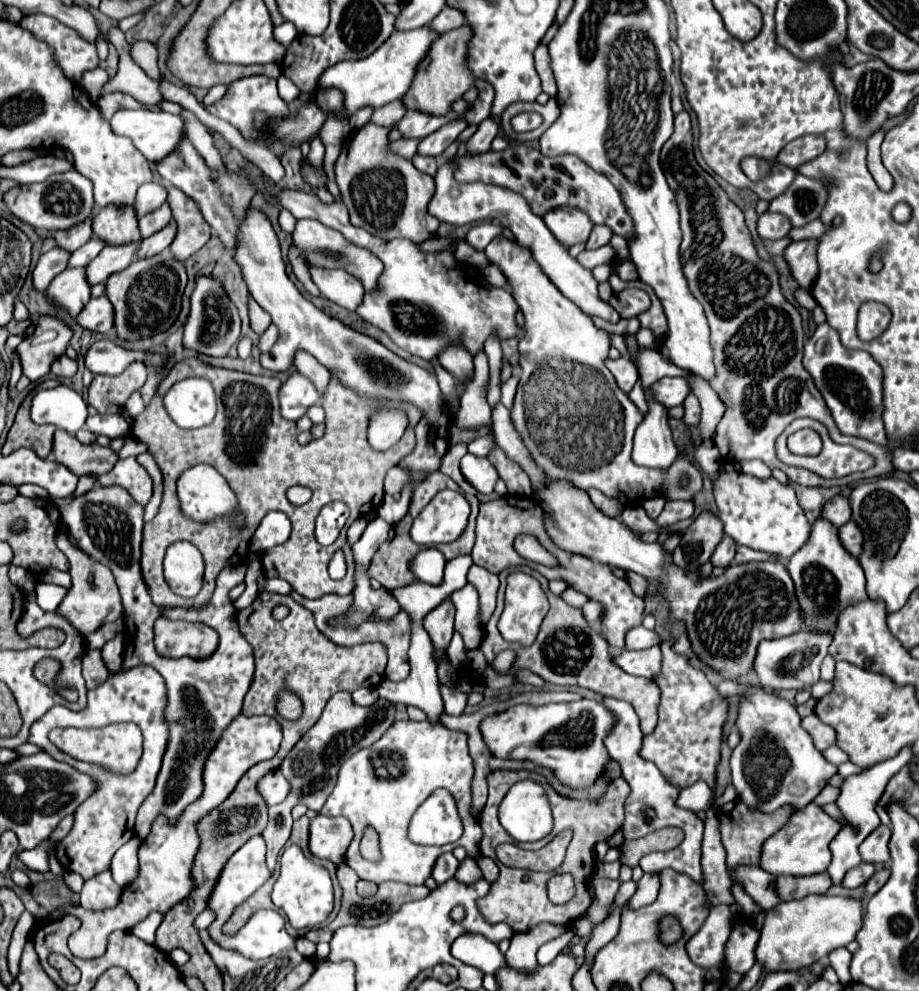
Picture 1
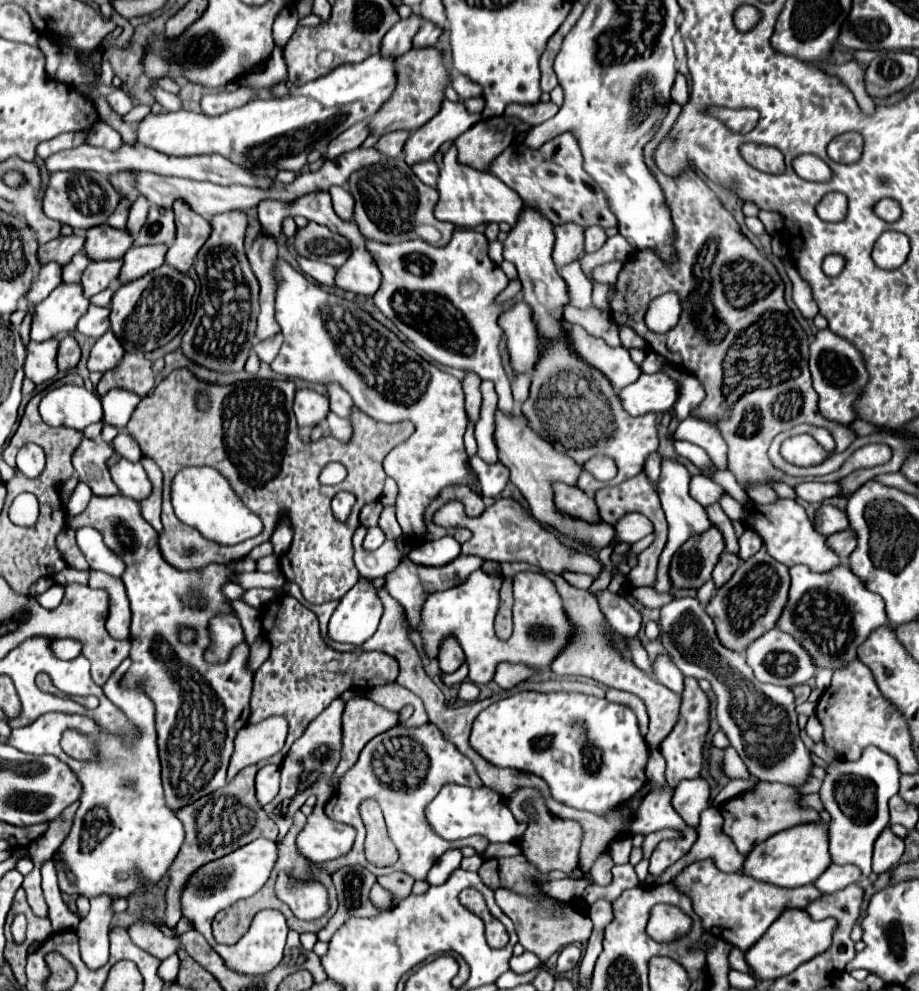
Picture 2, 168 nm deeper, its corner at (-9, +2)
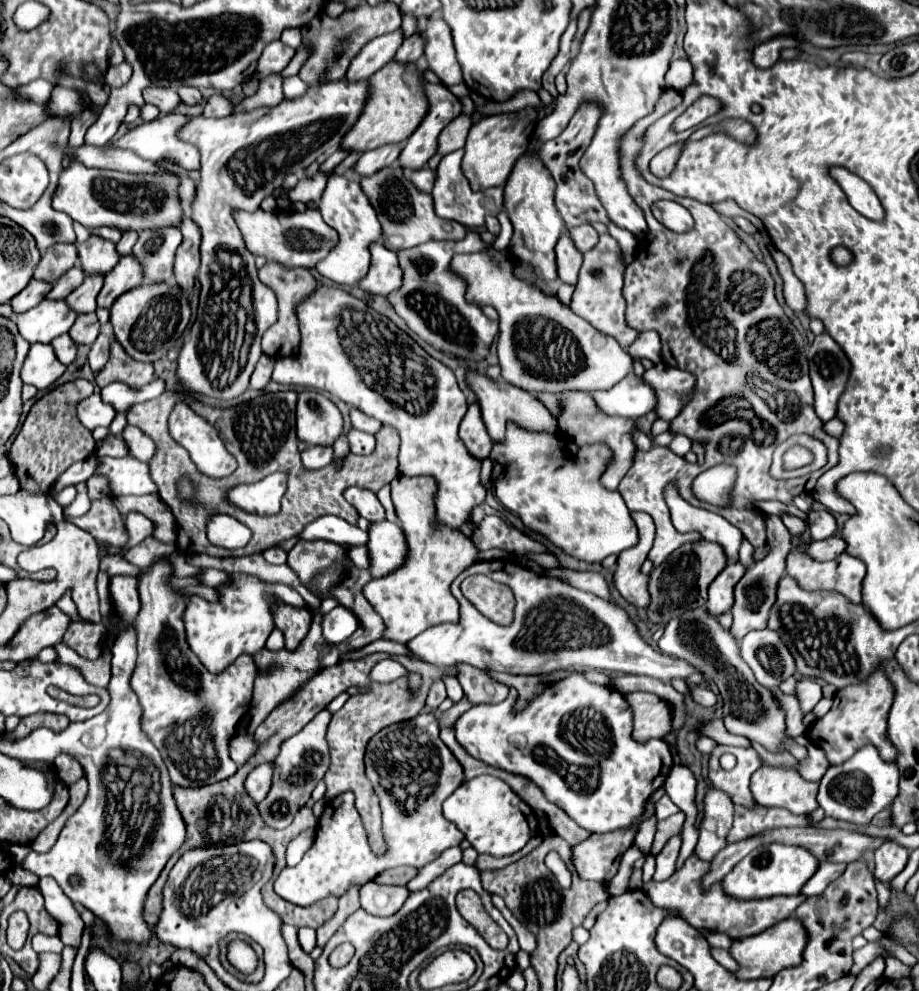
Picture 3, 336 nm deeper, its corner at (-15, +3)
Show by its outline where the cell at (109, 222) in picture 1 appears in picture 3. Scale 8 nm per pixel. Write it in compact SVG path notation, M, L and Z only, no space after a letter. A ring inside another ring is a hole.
M90 234L90 238L82 244L78 244L80 254L80 266L86 274L98 272L108 274L120 260L120 254L116 252L116 244L110 240L104 240L98 234Z

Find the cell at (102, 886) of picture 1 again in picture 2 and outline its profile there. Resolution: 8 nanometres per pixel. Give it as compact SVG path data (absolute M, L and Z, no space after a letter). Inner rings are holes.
M102 895L98 899L90 899L90 913L78 925L78 943L80 955L88 969L96 971L108 963L108 929L112 921L112 899Z

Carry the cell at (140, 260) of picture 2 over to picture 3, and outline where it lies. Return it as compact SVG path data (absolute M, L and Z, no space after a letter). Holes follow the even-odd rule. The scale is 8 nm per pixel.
M132 254L122 256L118 266L114 266L114 270L106 274L104 288L98 294L98 306L110 308L120 294L140 286L142 282L144 282L144 266Z

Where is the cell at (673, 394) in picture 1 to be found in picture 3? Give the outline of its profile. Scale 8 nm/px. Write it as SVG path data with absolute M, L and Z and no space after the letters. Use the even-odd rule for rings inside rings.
M628 374L628 378L618 382L614 388L592 392L592 396L600 410L604 410L608 416L642 418L656 410L658 404L656 390L636 374Z

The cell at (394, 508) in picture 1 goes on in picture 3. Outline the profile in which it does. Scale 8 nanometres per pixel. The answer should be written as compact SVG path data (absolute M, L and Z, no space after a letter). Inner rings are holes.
M320 284L296 306L296 318L300 322L298 352L276 360L272 380L280 384L326 390L344 400L348 406L362 410L382 424L394 426L402 438L398 452L398 472L402 476L432 476L438 486L434 494L434 524L460 530L460 526L468 520L472 508L484 502L486 488L480 480L480 460L468 454L464 442L460 442L458 436L458 424L468 408L468 402L464 392L458 388L452 370L432 358L424 348L420 348L392 320L378 314L366 302L354 298L342 288Z

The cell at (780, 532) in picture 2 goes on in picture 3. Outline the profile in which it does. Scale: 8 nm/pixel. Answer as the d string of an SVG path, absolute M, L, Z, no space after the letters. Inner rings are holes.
M798 544L786 558L786 574L796 578L800 582L800 586L804 586L806 590L836 590L840 594L844 594L846 598L850 598L852 602L860 602L860 584L864 578L864 562L860 562L858 558L852 558L847 552L843 552L836 560L830 562L816 562L808 556L806 552L806 544Z

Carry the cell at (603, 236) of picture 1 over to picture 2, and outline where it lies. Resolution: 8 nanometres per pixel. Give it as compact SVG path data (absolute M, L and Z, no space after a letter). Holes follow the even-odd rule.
M586 227L584 229L584 251L592 253L598 251L606 241L606 233L602 227Z

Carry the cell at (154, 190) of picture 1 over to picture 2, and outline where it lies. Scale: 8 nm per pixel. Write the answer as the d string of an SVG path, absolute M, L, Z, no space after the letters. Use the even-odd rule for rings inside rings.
M138 197L136 201L134 201L134 205L130 207L130 213L128 213L128 221L126 221L126 229L132 233L132 235L136 235L138 231L140 231L140 227L142 227L142 223L146 221L146 215L148 215L148 201L146 201L146 197Z

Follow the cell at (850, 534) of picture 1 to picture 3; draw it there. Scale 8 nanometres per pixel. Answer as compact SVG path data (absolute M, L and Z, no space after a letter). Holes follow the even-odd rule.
M832 536L820 542L812 542L808 546L808 554L820 562L824 560L834 560L836 556L840 556L842 552L846 552L846 542L842 536Z

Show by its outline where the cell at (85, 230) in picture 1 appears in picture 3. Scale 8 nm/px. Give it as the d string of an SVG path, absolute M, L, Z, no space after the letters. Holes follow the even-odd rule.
M60 242L46 250L46 254L42 256L42 260L34 272L34 278L46 280L46 282L56 282L62 274L66 274L70 268L74 268L76 262L78 262L76 244Z

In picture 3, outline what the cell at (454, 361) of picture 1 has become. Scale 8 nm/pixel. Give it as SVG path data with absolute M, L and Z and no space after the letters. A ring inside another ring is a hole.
M472 402L468 406L468 412L464 414L464 418L460 422L460 438L464 440L468 452L472 456L476 456L478 460L486 458L492 450L492 440L488 436L488 430L486 430L482 414L480 414L480 406L476 402Z

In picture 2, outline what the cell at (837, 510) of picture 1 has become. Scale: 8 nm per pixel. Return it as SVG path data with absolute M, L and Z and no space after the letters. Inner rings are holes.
M822 505L816 509L814 513L814 527L822 533L822 535L834 535L838 531L848 529L848 519L846 513L840 511L838 507L832 505Z

